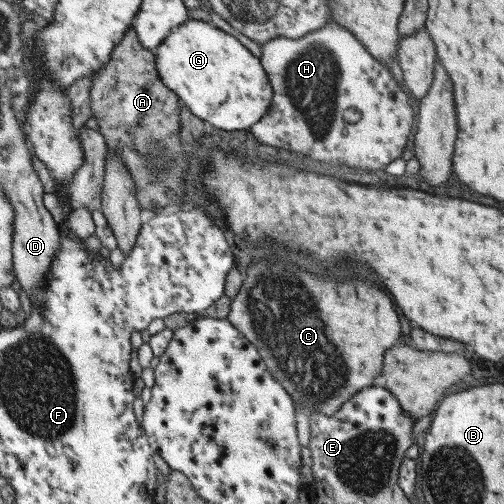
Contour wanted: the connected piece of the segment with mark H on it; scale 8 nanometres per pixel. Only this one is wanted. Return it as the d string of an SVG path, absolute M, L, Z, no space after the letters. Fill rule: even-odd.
M331 18L319 28L319 30L313 30L306 36L301 38L275 38L267 42L267 44L261 46L261 59L263 66L266 67L267 74L270 75L270 82L274 88L274 101L271 105L271 110L267 112L267 115L261 118L261 121L253 125L250 129L259 141L265 142L265 144L271 146L277 146L277 148L285 148L289 151L295 151L301 153L303 156L311 156L311 159L321 160L321 162L336 162L340 161L352 168L361 168L365 170L377 170L377 168L385 168L391 160L400 158L402 150L405 148L407 141L407 135L410 130L413 129L413 121L416 116L415 107L409 100L404 89L398 84L387 67L383 66L381 62L377 62L367 50L361 46L361 42L349 30L345 30L343 26L337 26Z

